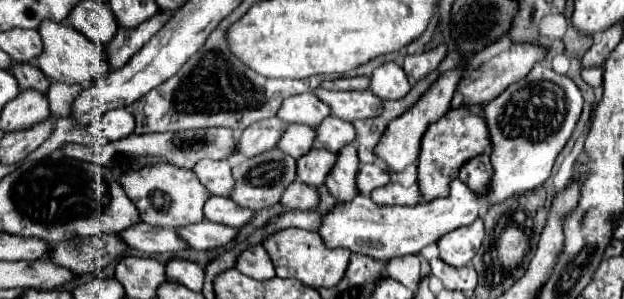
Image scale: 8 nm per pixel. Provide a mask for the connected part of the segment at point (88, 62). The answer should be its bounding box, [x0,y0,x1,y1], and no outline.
[35,20,107,84]

